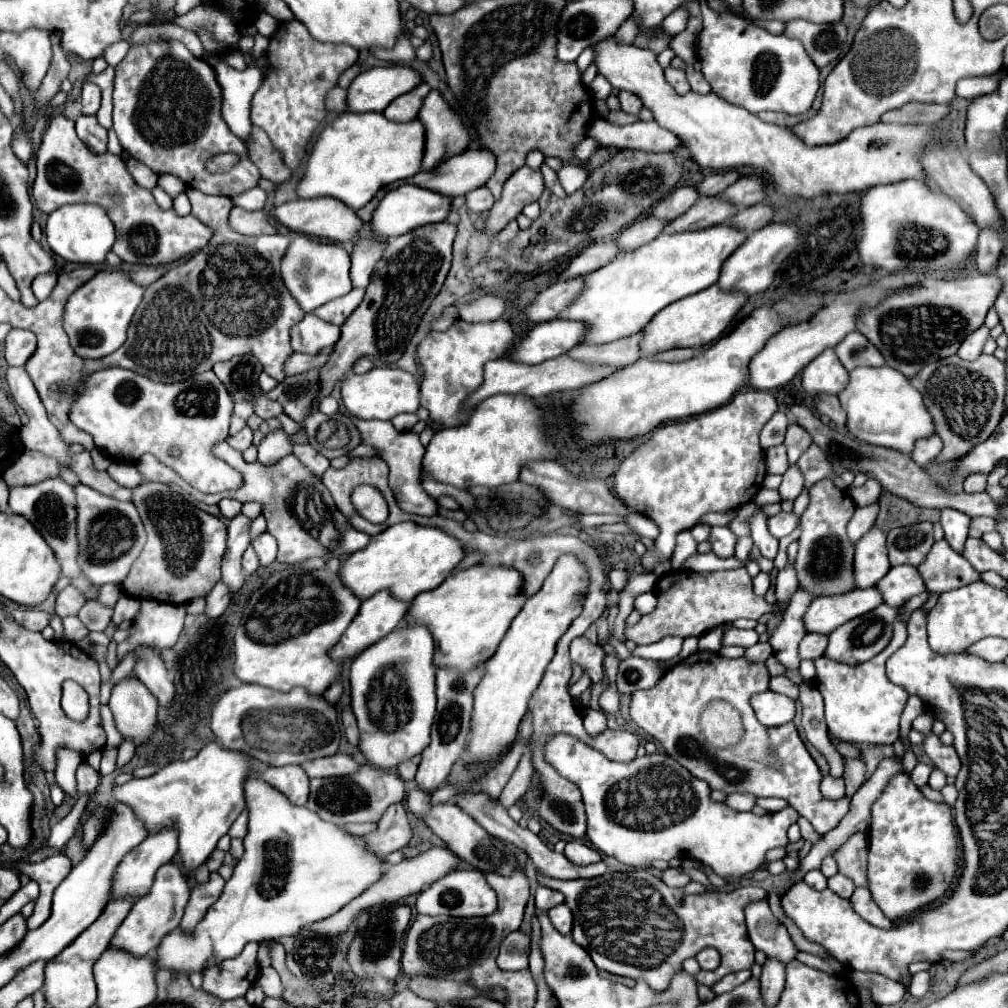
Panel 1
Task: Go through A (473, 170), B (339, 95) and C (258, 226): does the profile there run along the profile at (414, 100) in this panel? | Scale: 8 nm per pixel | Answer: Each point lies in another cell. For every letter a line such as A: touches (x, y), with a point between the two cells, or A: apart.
A: apart
B: apart
C: apart

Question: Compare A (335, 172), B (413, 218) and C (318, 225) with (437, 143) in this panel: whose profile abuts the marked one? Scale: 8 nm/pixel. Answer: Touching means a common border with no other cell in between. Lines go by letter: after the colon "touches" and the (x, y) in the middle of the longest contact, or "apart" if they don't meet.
A: touches (425, 141)
B: apart
C: apart

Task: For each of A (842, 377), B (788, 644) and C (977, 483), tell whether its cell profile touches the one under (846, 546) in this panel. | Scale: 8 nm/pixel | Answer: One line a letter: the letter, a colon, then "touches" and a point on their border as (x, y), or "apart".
A: apart
B: touches (807, 592)
C: apart

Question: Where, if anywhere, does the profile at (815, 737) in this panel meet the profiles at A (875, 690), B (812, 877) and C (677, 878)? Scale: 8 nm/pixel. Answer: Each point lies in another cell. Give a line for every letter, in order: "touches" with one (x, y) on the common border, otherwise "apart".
A: touches (823, 709)
B: apart
C: apart

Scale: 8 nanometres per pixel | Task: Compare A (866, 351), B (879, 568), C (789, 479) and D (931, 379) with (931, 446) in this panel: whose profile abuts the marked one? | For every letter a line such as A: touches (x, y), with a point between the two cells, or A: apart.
A: apart
B: apart
C: apart
D: touches (942, 447)

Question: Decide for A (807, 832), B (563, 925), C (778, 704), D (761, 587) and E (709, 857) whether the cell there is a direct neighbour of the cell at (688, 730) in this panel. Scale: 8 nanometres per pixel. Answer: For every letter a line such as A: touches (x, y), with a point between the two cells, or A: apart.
A: touches (811, 824)
B: apart
C: touches (755, 714)
D: apart
E: touches (686, 768)

